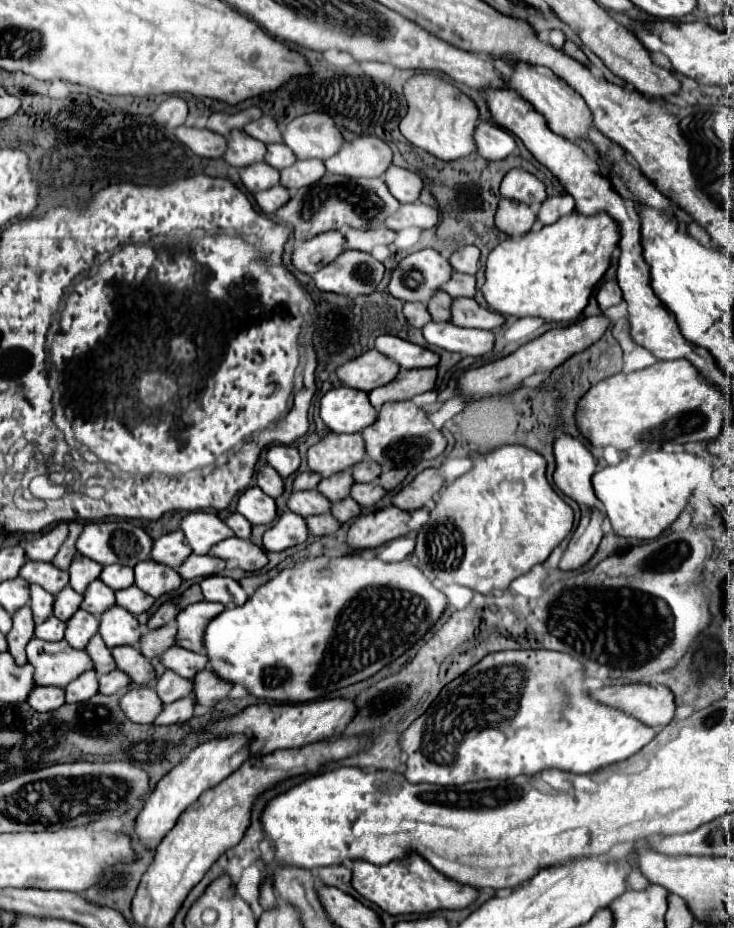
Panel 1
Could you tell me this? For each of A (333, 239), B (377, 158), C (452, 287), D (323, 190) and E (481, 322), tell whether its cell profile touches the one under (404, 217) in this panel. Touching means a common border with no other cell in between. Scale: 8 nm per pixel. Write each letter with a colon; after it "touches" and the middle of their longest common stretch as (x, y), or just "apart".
A: apart
B: apart
C: apart
D: touches (394, 214)
E: apart

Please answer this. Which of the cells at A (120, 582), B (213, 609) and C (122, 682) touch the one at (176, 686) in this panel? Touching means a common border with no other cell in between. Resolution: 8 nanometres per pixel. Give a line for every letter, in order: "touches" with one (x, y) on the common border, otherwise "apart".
A: apart
B: apart
C: apart

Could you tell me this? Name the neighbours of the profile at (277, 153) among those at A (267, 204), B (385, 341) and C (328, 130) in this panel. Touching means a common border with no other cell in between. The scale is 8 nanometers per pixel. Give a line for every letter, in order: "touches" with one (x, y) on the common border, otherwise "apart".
A: apart
B: apart
C: touches (291, 149)

